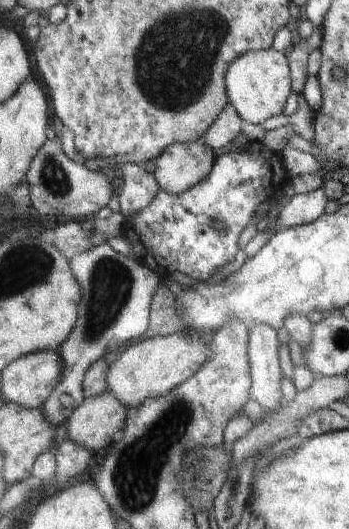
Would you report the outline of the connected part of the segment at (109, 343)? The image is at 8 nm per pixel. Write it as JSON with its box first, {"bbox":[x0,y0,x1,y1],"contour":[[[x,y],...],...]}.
{"bbox":[41,241,163,427],"contour":[[[107,241],[82,251],[70,259],[70,265],[82,283],[79,320],[74,332],[59,349],[63,363],[62,381],[41,409],[44,417],[56,427],[66,419],[68,421],[85,400],[83,383],[92,364],[106,353],[121,351],[143,338],[151,322],[156,291],[163,282],[163,277],[136,259],[114,251]]]}

